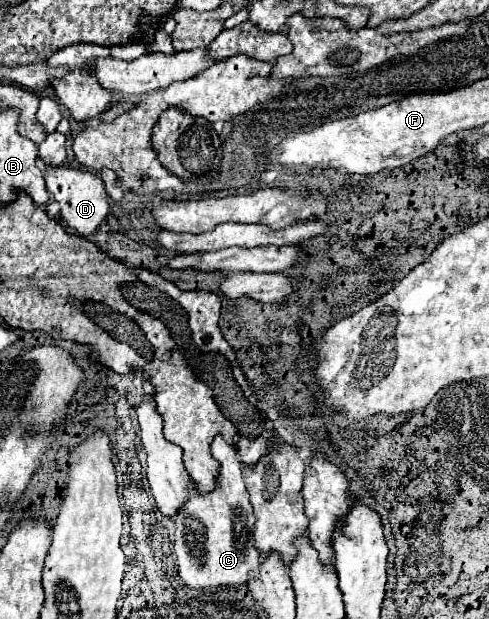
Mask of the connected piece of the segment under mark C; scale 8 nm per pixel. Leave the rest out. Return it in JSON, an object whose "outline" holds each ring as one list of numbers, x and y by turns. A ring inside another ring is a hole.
{"outline":[[221,436,211,444,213,458,221,462,217,490,201,494,197,484,191,484,193,498,185,502,185,510,175,518,175,554,177,572,181,580,199,592,217,594,221,588,239,588,257,578,261,556,253,546,253,524,255,514,249,504,249,494,243,482,241,462,233,446]]}

